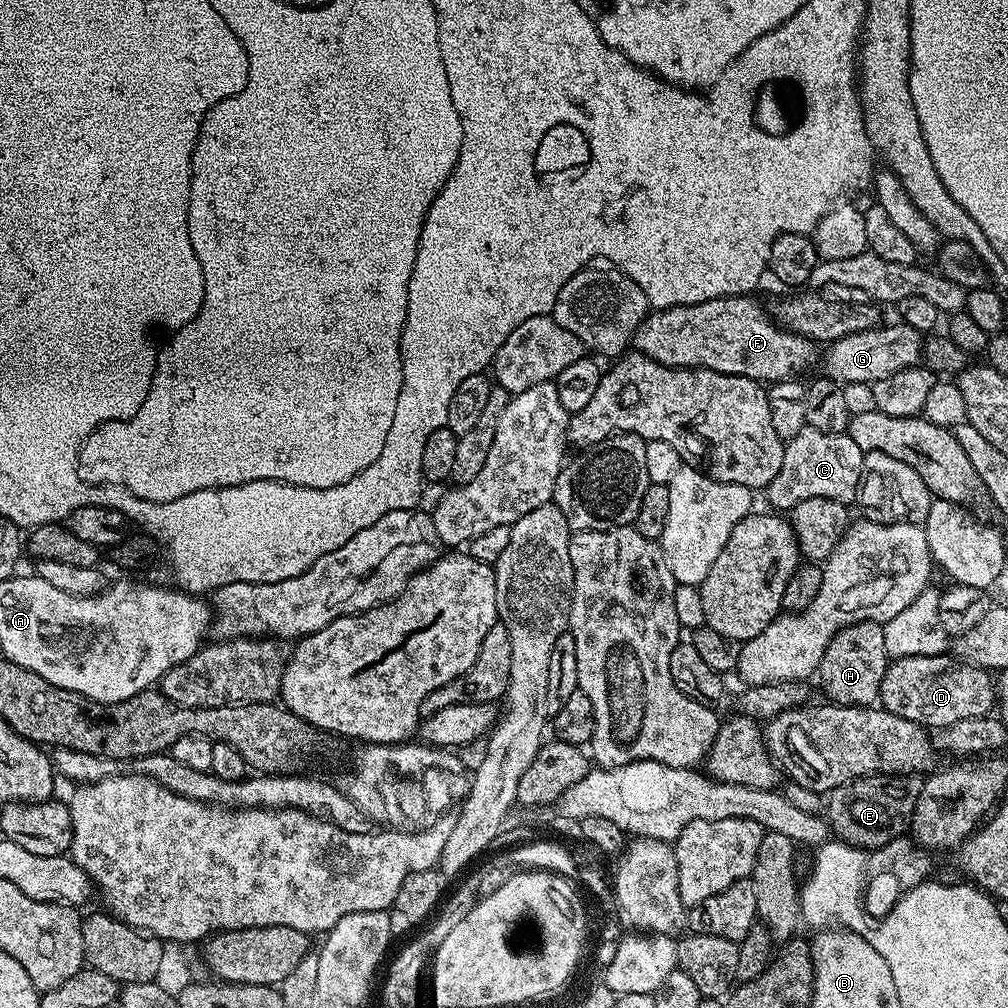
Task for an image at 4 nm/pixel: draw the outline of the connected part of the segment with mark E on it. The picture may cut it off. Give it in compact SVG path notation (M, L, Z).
M877 774L838 786L826 796L826 819L831 835L844 844L865 850L897 840L909 827L921 783L921 777L916 774Z

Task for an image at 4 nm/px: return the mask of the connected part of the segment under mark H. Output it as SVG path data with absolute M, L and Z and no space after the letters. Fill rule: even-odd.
M867 620L846 626L834 634L826 646L826 654L822 654L818 677L820 676L820 684L831 701L849 706L872 706L879 701L882 678L889 663L883 624Z

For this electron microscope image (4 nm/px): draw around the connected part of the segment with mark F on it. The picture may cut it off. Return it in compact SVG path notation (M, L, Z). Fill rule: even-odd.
M751 295L723 296L694 306L649 311L632 335L631 347L671 368L705 368L761 382L795 377L816 360L817 345L782 328Z

